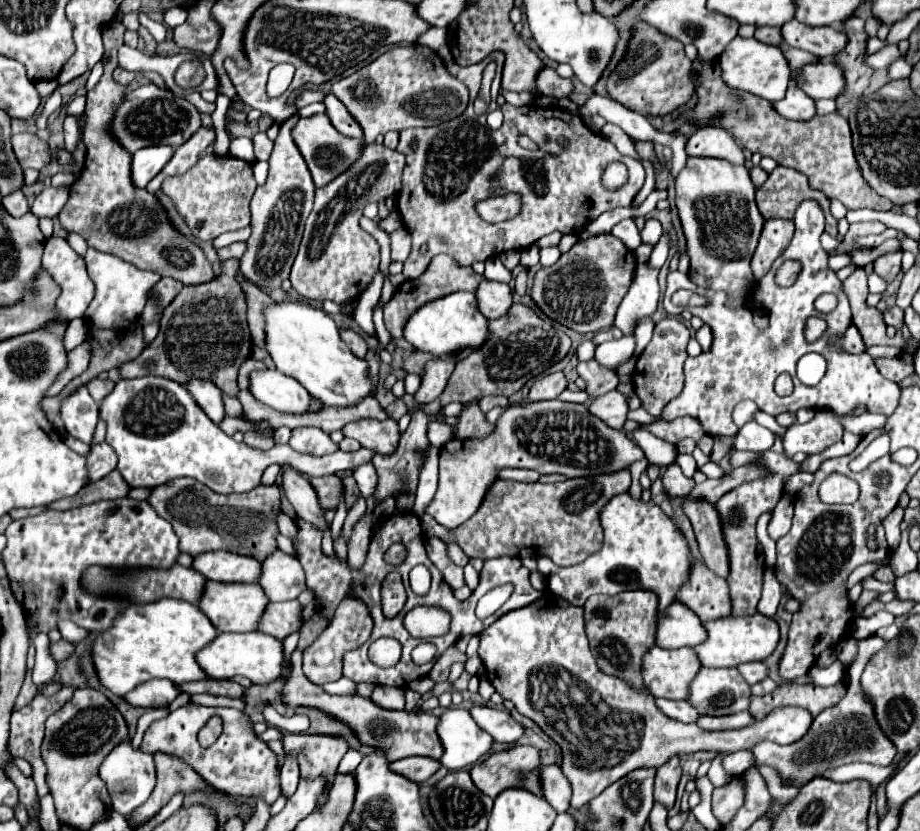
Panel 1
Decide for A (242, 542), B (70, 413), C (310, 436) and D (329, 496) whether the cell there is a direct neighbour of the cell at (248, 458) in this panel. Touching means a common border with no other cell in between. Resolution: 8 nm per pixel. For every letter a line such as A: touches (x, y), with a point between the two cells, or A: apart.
A: touches (205, 485)
B: touches (98, 410)
C: touches (308, 453)
D: touches (323, 475)

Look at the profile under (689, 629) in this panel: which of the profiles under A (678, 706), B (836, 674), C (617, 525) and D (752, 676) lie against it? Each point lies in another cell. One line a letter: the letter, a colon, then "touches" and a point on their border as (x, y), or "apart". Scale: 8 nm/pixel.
A: apart
B: apart
C: touches (667, 606)
D: apart

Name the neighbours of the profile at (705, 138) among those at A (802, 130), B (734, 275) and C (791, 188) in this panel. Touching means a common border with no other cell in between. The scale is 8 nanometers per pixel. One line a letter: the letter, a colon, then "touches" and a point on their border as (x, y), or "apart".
A: touches (731, 133)
B: touches (718, 157)
C: apart

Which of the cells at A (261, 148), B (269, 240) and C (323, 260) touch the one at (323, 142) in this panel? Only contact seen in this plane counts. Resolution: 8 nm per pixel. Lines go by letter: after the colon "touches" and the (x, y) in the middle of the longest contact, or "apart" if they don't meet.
A: apart
B: touches (300, 153)
C: touches (344, 169)

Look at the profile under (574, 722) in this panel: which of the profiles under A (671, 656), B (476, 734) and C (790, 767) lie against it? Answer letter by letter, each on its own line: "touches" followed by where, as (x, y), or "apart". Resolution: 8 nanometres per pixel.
A: touches (650, 694)
B: apart
C: touches (785, 744)

